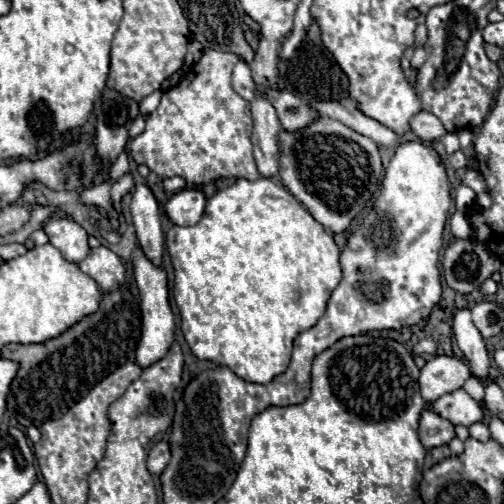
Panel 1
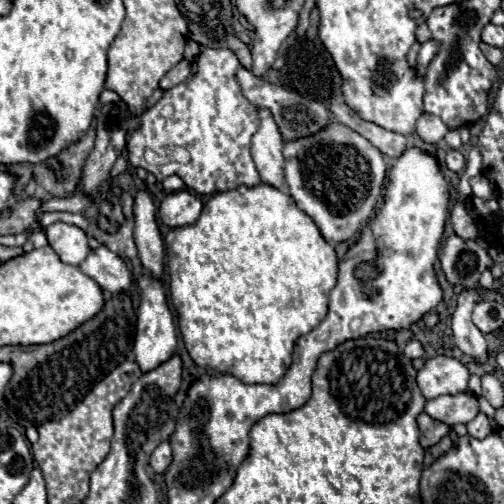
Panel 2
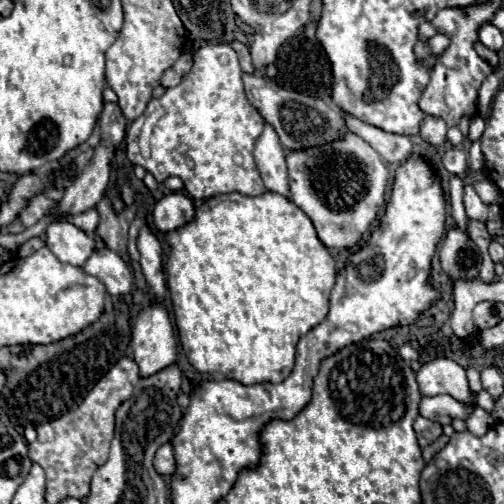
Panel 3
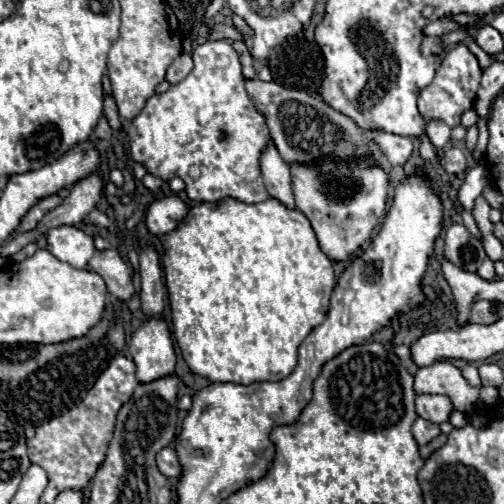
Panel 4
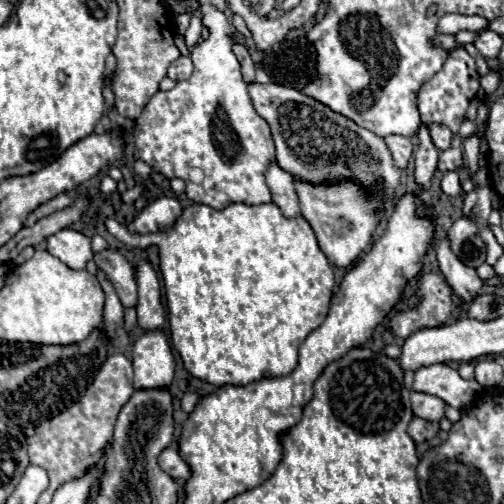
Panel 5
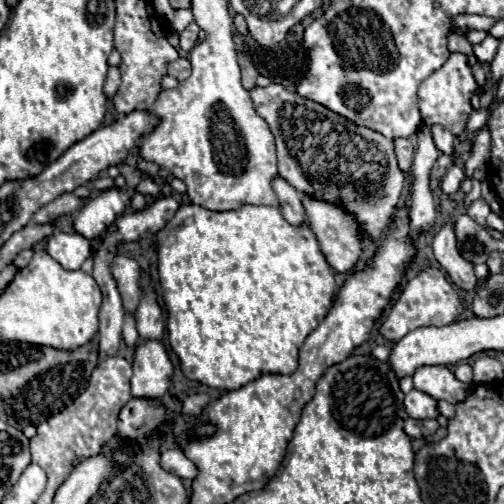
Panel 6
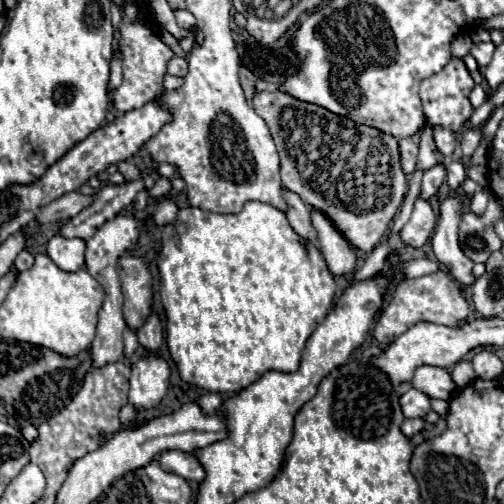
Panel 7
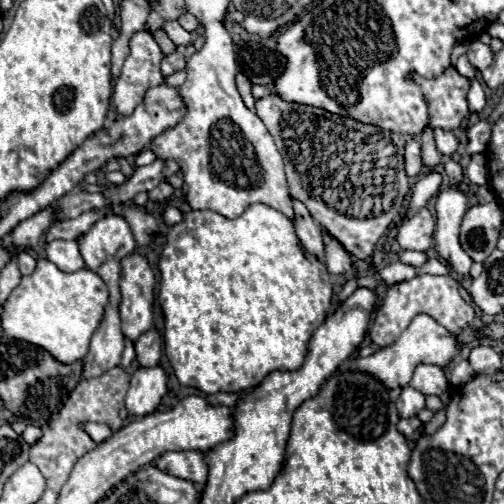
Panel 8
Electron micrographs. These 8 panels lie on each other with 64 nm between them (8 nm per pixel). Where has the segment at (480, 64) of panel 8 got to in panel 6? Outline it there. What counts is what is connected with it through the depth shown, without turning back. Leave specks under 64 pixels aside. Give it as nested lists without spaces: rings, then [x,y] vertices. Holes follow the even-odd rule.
[[[488,36],[480,44],[474,44],[474,56],[478,58],[480,64],[488,64],[494,58],[496,48],[498,48],[498,40],[492,38],[492,36]]]

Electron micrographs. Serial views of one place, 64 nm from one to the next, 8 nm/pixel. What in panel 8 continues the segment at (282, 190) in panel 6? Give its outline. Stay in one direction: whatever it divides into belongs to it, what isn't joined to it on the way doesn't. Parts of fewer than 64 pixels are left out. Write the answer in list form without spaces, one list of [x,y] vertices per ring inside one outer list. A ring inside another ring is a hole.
[[[294,200],[294,212],[296,212],[294,228],[296,228],[296,234],[298,234],[304,250],[308,254],[316,256],[320,262],[324,262],[324,258],[326,258],[324,230],[320,228],[320,224],[316,224],[316,220],[312,220],[308,208],[304,208],[304,204],[300,204],[298,200]]]

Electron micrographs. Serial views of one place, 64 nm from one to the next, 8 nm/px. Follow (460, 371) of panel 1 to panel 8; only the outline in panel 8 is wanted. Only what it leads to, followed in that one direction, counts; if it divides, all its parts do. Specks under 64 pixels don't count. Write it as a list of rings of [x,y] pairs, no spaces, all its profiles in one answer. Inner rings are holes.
[[[420,364],[414,370],[414,376],[410,380],[410,386],[416,388],[418,392],[426,394],[426,396],[428,394],[440,396],[444,390],[450,388],[444,370],[440,366],[432,366],[432,364]]]

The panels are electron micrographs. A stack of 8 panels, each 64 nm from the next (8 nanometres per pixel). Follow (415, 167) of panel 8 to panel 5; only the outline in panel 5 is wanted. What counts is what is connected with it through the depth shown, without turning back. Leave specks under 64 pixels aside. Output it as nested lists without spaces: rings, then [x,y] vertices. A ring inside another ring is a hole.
[[[388,136],[384,140],[386,140],[386,144],[388,144],[388,148],[390,148],[392,156],[394,156],[396,166],[400,170],[404,170],[408,160],[410,160],[410,156],[412,156],[412,150],[414,150],[412,142],[408,138],[404,138],[404,136]]]

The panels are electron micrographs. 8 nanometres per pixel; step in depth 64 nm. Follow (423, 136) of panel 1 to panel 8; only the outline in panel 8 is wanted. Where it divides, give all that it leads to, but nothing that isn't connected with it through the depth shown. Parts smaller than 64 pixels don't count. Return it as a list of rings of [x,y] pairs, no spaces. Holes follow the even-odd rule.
[[[436,128],[434,134],[436,134],[436,146],[444,156],[452,156],[458,150],[458,138],[452,132]]]

